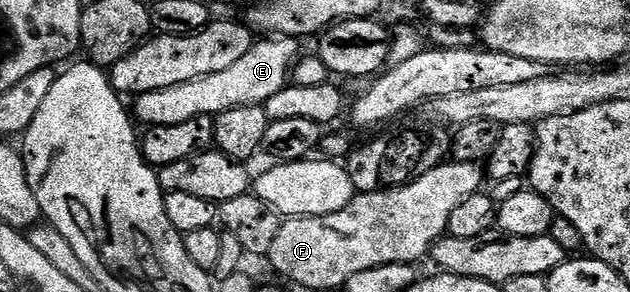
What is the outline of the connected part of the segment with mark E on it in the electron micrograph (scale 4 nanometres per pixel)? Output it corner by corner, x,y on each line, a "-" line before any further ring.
266,36
257,39
246,50
243,58
238,58
226,70
218,74
202,74
202,78
190,78
190,82
178,82
178,86
166,86
162,90
141,92
135,97
134,116
141,125
157,128
158,126
178,126
189,118
199,116
216,117
234,106
264,104
278,90
288,87
292,69
302,55
301,41
294,36

